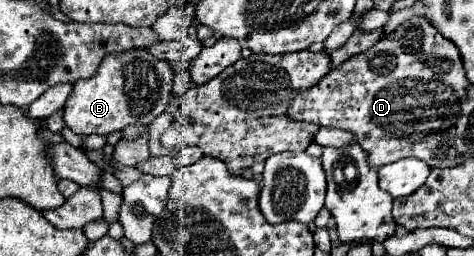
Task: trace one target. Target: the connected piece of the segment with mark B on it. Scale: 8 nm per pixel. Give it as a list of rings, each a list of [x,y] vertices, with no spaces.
[[[143,49],[111,53],[91,79],[77,81],[65,103],[65,125],[79,137],[121,131],[129,125],[149,125],[161,115],[169,103],[173,85],[173,69],[167,61],[155,59]]]

